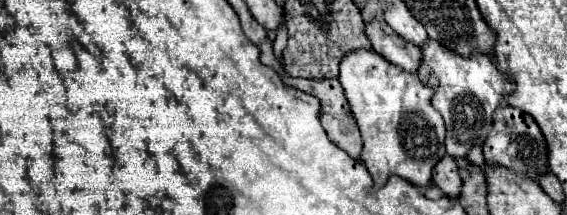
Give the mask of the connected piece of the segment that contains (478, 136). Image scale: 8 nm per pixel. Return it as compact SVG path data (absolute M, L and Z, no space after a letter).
M430 38L420 46L420 50L422 64L418 76L428 78L426 74L436 74L440 80L438 90L432 96L432 104L436 110L440 110L446 122L446 150L454 158L466 156L470 148L486 142L492 124L492 114L500 106L500 100L512 90L512 84L508 82L506 74L494 66L492 58L484 56L482 52L472 52L468 58L464 58Z

